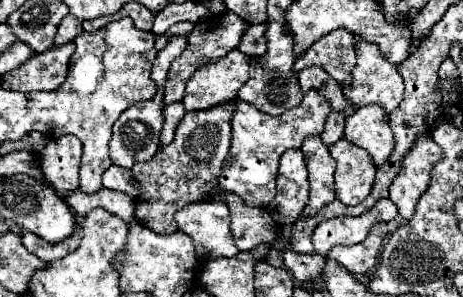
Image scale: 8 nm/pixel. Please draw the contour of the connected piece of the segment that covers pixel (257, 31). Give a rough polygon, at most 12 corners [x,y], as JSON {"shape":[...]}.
{"shape":[[267,23],[247,29],[239,49],[259,59],[267,53]]}

